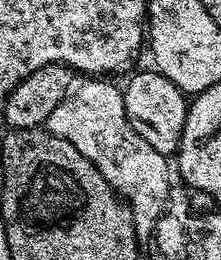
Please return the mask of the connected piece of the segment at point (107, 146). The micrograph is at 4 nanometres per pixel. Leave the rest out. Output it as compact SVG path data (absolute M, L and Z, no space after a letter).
M82 79L82 82L75 84L73 88L66 94L66 98L60 103L56 103L56 108L52 110L52 115L48 115L44 128L47 129L50 134L60 139L68 139L68 143L72 143L72 147L76 147L76 151L80 151L80 155L84 155L84 159L88 159L93 163L100 171L100 175L104 175L104 179L108 179L108 183L118 192L118 196L124 198L125 201L130 203L130 210L134 216L134 226L136 227L136 235L138 236L139 242L146 243L153 238L155 234L155 225L162 217L166 210L167 202L170 200L172 192L172 185L170 185L170 173L172 177L172 169L168 164L168 158L164 155L160 155L160 151L154 150L151 145L144 143L144 139L140 139L140 135L136 135L136 131L132 131L132 123L128 123L128 115L124 111L124 99L122 98L123 90L118 89L113 85L113 80L110 79Z

